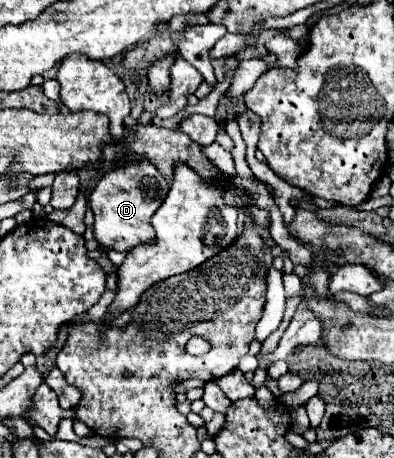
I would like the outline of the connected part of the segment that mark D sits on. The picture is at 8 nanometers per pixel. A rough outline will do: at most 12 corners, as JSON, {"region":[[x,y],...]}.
{"region":[[154,163],[108,171],[90,193],[94,237],[126,253],[152,241],[170,185]]}

